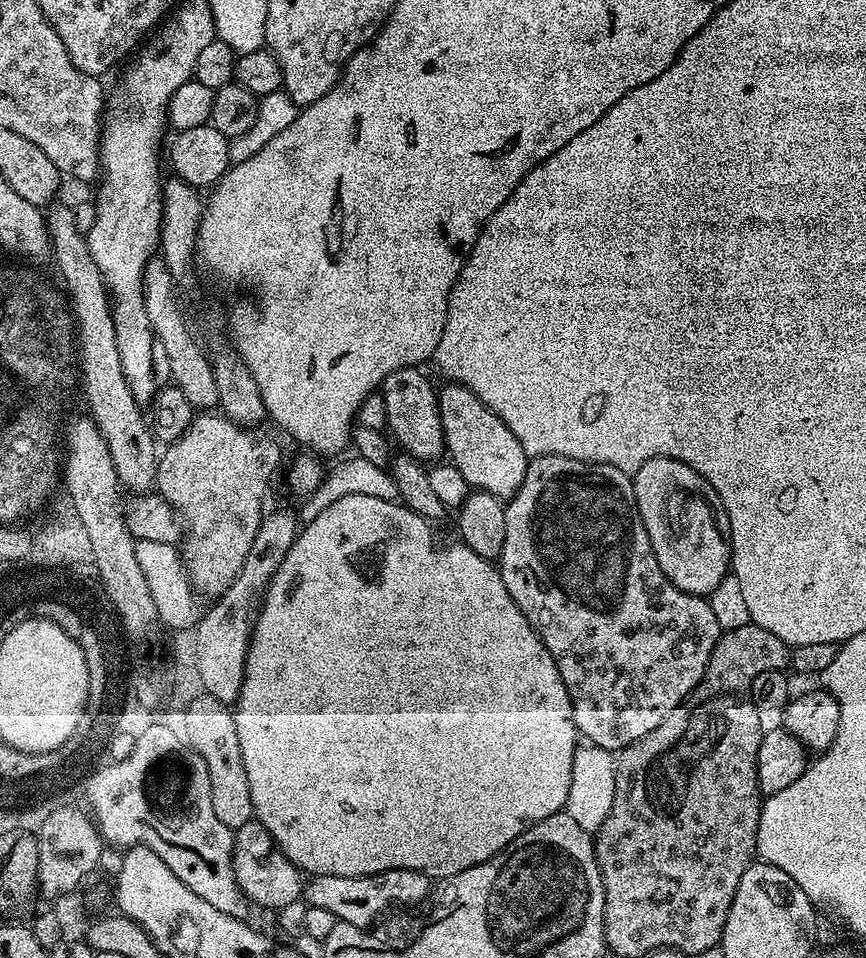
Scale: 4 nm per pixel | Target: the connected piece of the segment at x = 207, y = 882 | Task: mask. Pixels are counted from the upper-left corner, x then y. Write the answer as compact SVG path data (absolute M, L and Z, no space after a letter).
M206 782L198 787L194 806L190 806L189 811L191 816L188 816L188 831L180 836L180 846L190 846L192 876L196 876L194 894L198 894L198 898L206 898L206 902L222 910L222 914L247 917L250 901L240 892L236 872L232 868L232 857L236 855L236 838L233 829L223 824L218 819L218 814L214 814L214 802L210 798Z

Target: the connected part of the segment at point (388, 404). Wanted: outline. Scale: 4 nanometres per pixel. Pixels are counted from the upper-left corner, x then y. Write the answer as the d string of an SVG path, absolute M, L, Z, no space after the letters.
M419 367L394 370L380 385L378 396L384 399L384 416L388 419L387 431L391 439L395 443L397 440L400 443L399 447L409 452L416 460L436 462L446 452L442 418L438 410L439 395L435 386L433 388L431 382L420 371Z

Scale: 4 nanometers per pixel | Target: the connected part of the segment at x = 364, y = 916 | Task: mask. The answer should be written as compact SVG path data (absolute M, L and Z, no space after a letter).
M386 870L369 876L339 876L338 874L322 874L312 876L304 885L303 903L309 908L318 906L321 910L330 910L337 920L350 922L354 926L368 930L372 923L380 920L382 913L388 914L390 922L390 906L400 908L410 900L422 900L416 884L425 883L423 872L410 870Z

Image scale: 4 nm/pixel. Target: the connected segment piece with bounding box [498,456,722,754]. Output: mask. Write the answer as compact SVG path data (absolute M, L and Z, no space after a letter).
M533 456L526 466L526 478L522 478L522 486L504 505L506 514L506 538L502 541L502 554L498 561L500 577L510 590L510 600L522 610L524 622L529 624L533 632L538 634L540 643L548 656L554 658L556 675L564 684L564 691L572 699L572 723L575 731L584 735L583 739L599 748L616 754L620 749L638 742L654 726L658 726L668 717L681 702L692 694L700 685L702 674L710 662L710 654L720 637L721 628L710 611L707 599L703 596L686 594L662 574L662 566L658 566L658 558L650 546L650 538L646 534L646 526L642 526L642 518L638 514L638 506L634 498L631 475L614 466L605 464L587 464L565 456Z

